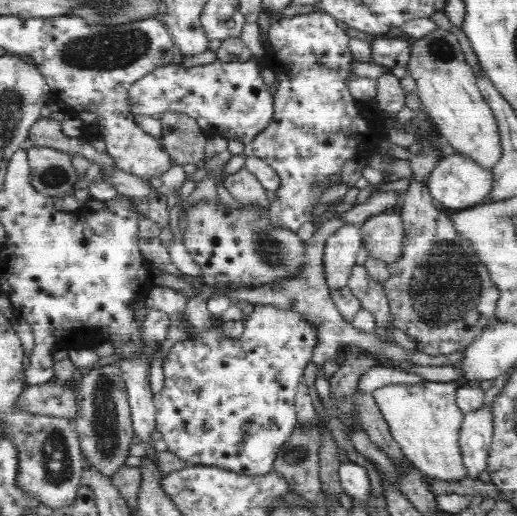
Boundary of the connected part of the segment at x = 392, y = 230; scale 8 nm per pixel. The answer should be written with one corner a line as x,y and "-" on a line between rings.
382,213
374,215
373,218
368,219
362,226
362,240
365,247
369,249
369,255
372,258
382,260
387,264
394,262
402,253
402,239
404,237
403,220
398,213

